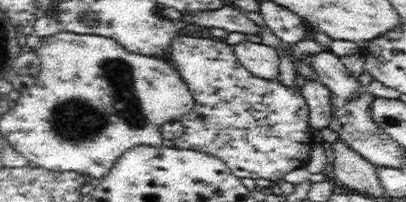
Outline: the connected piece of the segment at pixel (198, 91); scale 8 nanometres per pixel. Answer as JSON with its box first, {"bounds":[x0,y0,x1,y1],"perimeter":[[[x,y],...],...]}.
{"bounds":[167,36,314,181],"perimeter":[[[179,36],[175,42],[172,42],[170,48],[170,56],[167,60],[172,62],[173,67],[177,70],[182,80],[187,84],[192,96],[194,97],[194,108],[181,118],[181,123],[185,126],[185,133],[174,140],[174,148],[185,148],[186,150],[204,151],[206,154],[213,154],[223,160],[225,165],[232,171],[237,178],[251,178],[251,179],[266,179],[269,181],[278,181],[283,179],[285,174],[292,172],[294,168],[304,168],[310,162],[310,155],[312,154],[312,147],[314,140],[312,134],[309,132],[309,108],[306,99],[298,87],[290,88],[282,85],[280,80],[266,80],[252,74],[239,60],[234,52],[234,47],[226,44],[224,40],[220,39],[206,39],[206,38],[192,38],[192,36]]]}

